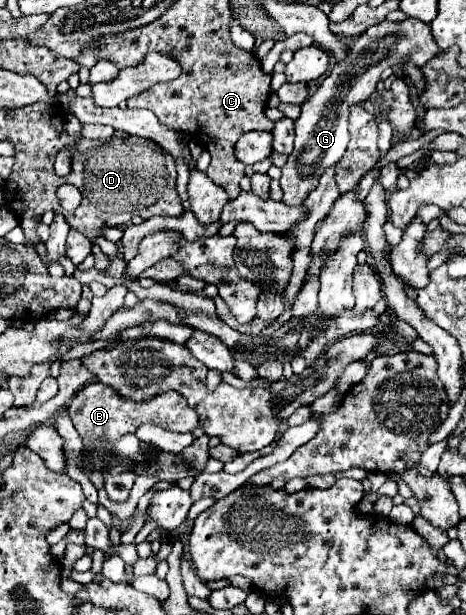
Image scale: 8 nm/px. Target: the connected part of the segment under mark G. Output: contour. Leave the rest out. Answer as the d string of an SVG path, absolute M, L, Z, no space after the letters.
M406 17L404 21L380 21L368 27L350 47L350 55L338 63L316 93L302 103L302 113L296 119L294 151L282 167L282 201L286 205L302 205L302 199L306 199L306 195L318 185L320 175L344 155L348 145L348 107L350 103L364 103L368 99L386 67L398 63L414 63L416 67L422 67L438 53L440 49L434 43L430 25L420 19Z

